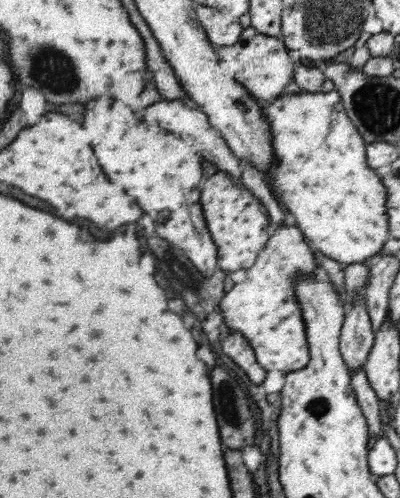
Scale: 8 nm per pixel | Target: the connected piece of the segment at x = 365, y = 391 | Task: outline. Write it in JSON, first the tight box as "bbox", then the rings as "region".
{"bbox":[351,367,382,438],"region":[[[365,367],[353,370],[351,373],[351,385],[357,394],[358,404],[368,421],[369,438],[380,436],[382,433],[382,416],[380,416],[380,397],[372,388]]]}

